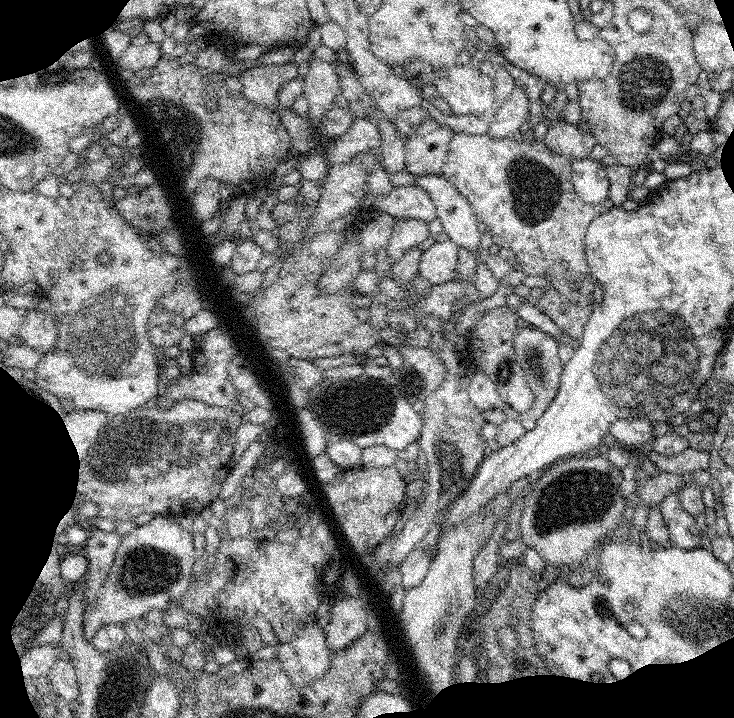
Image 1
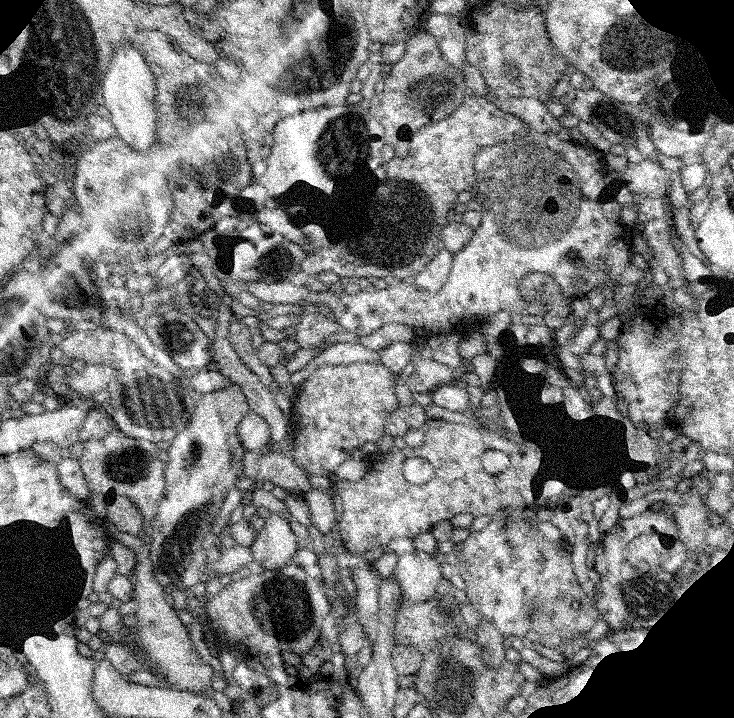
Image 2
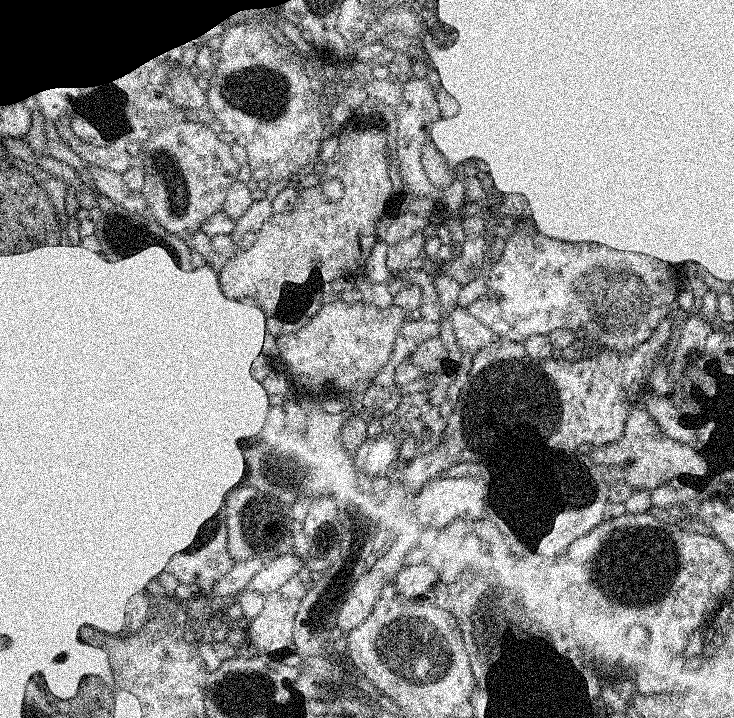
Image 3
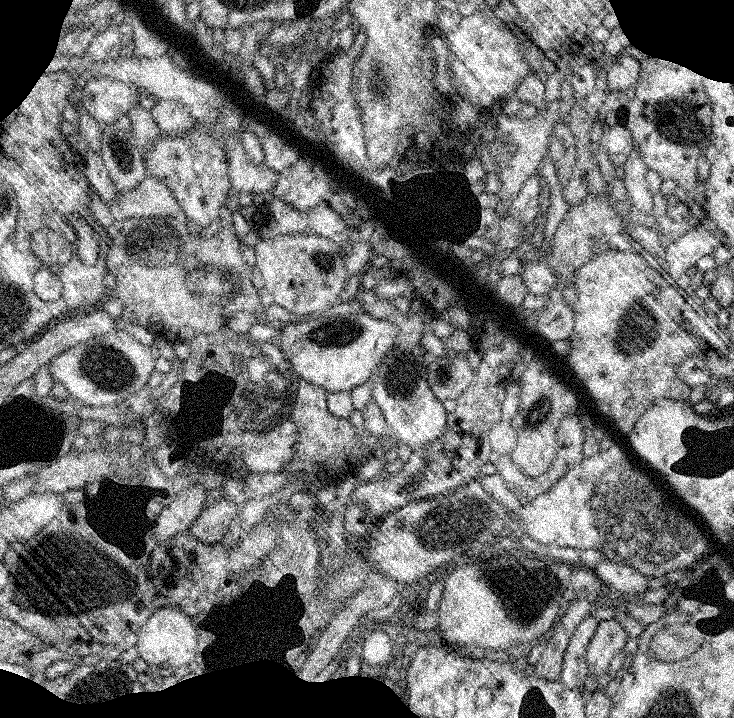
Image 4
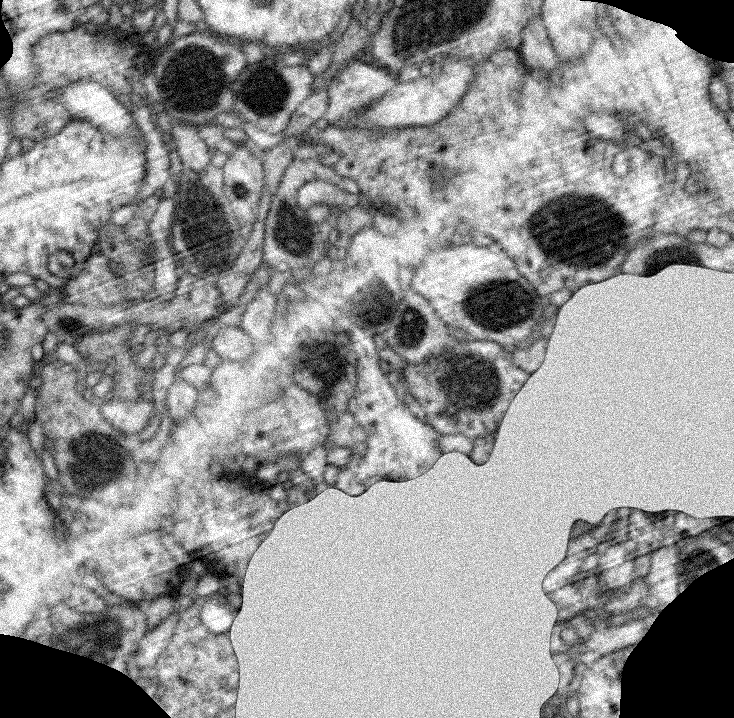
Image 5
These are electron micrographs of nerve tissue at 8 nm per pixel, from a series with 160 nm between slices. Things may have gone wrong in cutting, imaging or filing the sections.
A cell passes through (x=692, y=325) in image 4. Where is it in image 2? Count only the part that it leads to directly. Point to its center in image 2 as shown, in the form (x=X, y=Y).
(x=279, y=610)

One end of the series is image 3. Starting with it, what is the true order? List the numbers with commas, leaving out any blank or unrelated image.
3, 2, 5, 1, 4

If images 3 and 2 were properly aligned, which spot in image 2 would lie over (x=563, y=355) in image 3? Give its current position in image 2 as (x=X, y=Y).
(x=458, y=206)

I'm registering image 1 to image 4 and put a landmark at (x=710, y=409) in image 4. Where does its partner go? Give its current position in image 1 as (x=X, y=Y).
(x=642, y=205)

